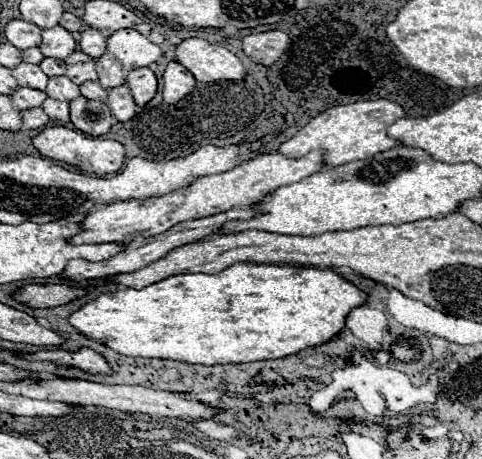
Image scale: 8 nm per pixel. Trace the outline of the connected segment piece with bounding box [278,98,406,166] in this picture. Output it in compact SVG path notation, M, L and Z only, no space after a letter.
M386 98L374 100L374 102L354 102L354 104L346 104L346 106L334 106L334 108L328 108L326 112L318 114L316 118L312 118L294 138L286 140L278 148L278 152L292 156L292 158L300 158L300 156L308 154L310 150L322 148L322 150L326 150L326 156L324 156L326 166L340 166L340 164L346 164L352 160L362 160L362 158L374 156L378 152L400 146L400 140L388 138L386 128L404 116L406 116L404 108L398 102L386 100Z

